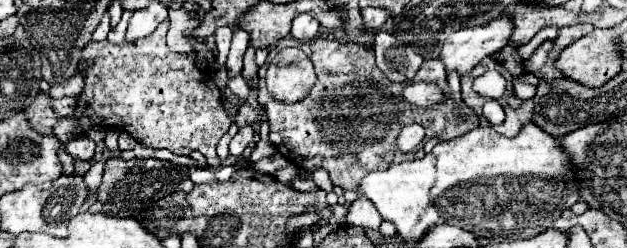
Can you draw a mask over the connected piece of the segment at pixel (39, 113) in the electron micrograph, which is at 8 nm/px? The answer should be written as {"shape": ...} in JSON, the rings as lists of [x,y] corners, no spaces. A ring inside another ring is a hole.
{"shape":[[[38,94],[32,106],[26,108],[30,126],[40,132],[40,134],[50,134],[52,136],[52,126],[58,122],[58,116],[50,108],[50,96],[48,94]]]}

